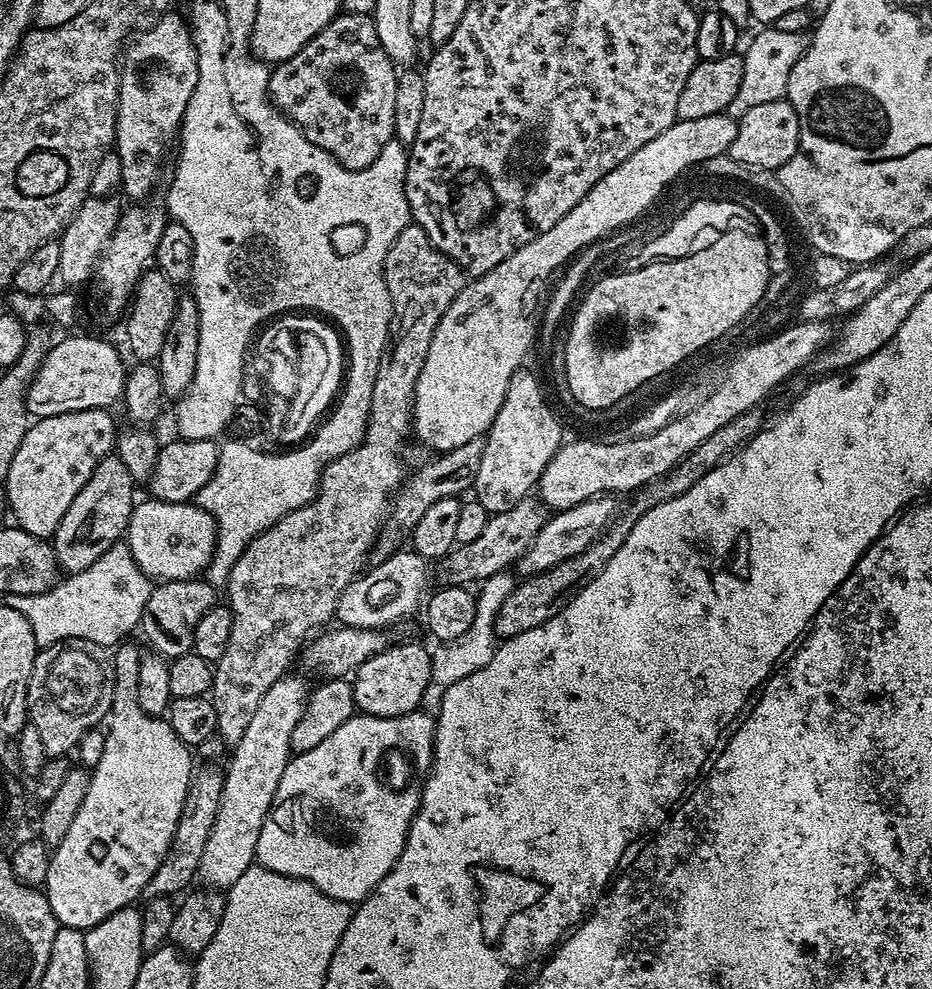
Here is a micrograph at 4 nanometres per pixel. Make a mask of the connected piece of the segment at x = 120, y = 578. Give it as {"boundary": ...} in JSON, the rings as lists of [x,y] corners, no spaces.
{"boundary":[[[121,542],[110,546],[94,566],[65,575],[49,592],[8,596],[6,604],[30,622],[40,648],[60,640],[89,640],[108,650],[119,645],[127,632],[137,631],[153,587],[153,581],[136,564],[127,543]]]}

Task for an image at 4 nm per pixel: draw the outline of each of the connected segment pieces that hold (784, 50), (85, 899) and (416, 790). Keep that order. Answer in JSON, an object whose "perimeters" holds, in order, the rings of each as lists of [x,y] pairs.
{"perimeters":[[[[774,26],[765,27],[748,44],[748,49],[742,52],[744,65],[742,66],[742,82],[738,85],[738,94],[734,94],[734,102],[730,102],[727,115],[739,118],[751,110],[753,106],[763,106],[766,102],[778,102],[788,95],[790,70],[798,66],[798,58],[808,51],[809,37],[805,33],[790,34],[778,30]]],[[[120,698],[115,701],[106,720],[105,749],[102,750],[102,758],[98,759],[96,768],[91,769],[92,777],[90,778],[90,786],[86,790],[86,799],[82,801],[82,807],[79,808],[77,816],[74,817],[74,823],[70,825],[66,838],[62,838],[62,842],[55,845],[54,851],[51,853],[50,870],[42,885],[50,902],[50,910],[54,910],[57,925],[87,930],[108,918],[110,914],[114,914],[115,911],[122,910],[128,905],[135,905],[136,899],[141,899],[143,888],[150,882],[150,878],[155,876],[155,871],[161,865],[162,858],[166,858],[166,850],[170,850],[172,845],[174,826],[178,826],[178,814],[182,814],[182,806],[186,802],[188,788],[192,785],[194,775],[192,760],[194,761],[193,749],[184,744],[182,738],[178,738],[178,734],[169,726],[164,716],[146,714],[146,710],[142,710],[142,706],[138,704],[133,704],[131,699],[123,700]]],[[[417,710],[394,718],[357,714],[351,716],[346,722],[342,722],[342,726],[338,726],[338,730],[334,730],[334,734],[330,734],[330,738],[325,738],[319,746],[314,746],[314,750],[295,753],[289,759],[286,770],[282,770],[282,782],[278,782],[272,809],[268,811],[262,822],[262,834],[258,834],[255,863],[259,867],[274,870],[283,876],[293,876],[310,882],[314,886],[318,886],[318,890],[322,890],[322,894],[335,900],[345,900],[350,905],[366,899],[378,886],[378,882],[382,882],[382,878],[386,878],[386,874],[390,874],[390,870],[398,862],[398,858],[406,846],[408,831],[416,816],[416,809],[420,807],[420,795],[424,792],[424,782],[428,778],[429,770],[432,769],[432,740],[435,736],[436,726],[433,717],[424,710]]]]}

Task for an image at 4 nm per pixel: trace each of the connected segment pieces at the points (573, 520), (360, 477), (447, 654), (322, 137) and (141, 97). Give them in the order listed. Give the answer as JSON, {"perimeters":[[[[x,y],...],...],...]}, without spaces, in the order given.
{"perimeters":[[[[605,494],[561,512],[553,511],[545,519],[542,530],[538,530],[534,542],[515,560],[515,575],[520,578],[539,576],[541,572],[548,572],[554,566],[582,554],[582,550],[586,550],[599,536],[608,531],[608,525],[618,512],[616,500],[615,495]]],[[[412,222],[409,223],[408,227],[400,231],[398,238],[394,238],[394,242],[386,254],[384,277],[386,278],[386,290],[390,290],[392,321],[390,322],[390,330],[388,331],[388,346],[384,349],[384,357],[378,366],[378,374],[374,378],[374,394],[370,398],[368,431],[364,434],[364,441],[356,448],[350,449],[346,454],[342,454],[338,458],[330,461],[320,474],[320,486],[316,497],[306,506],[302,506],[298,510],[286,514],[274,526],[270,526],[262,534],[254,537],[250,542],[250,546],[246,546],[246,550],[238,558],[238,562],[234,562],[234,570],[230,570],[230,574],[228,575],[226,585],[228,597],[226,597],[226,603],[232,609],[230,643],[226,646],[226,654],[222,654],[222,658],[215,661],[212,674],[212,691],[210,693],[210,699],[214,706],[214,714],[218,714],[218,726],[216,730],[219,736],[224,739],[225,745],[234,746],[240,741],[242,734],[246,734],[246,726],[250,723],[250,718],[254,718],[254,710],[258,710],[258,702],[262,702],[263,696],[266,695],[266,690],[270,690],[270,686],[274,686],[274,682],[278,682],[283,676],[289,675],[291,668],[288,667],[295,660],[297,663],[298,657],[301,655],[302,649],[309,637],[319,633],[329,623],[327,620],[329,619],[331,621],[335,617],[339,595],[342,594],[342,590],[346,586],[350,585],[353,579],[365,571],[366,561],[369,559],[370,553],[376,543],[376,538],[380,535],[380,529],[390,511],[390,501],[405,479],[406,471],[404,472],[404,464],[400,461],[400,456],[396,451],[399,450],[400,443],[407,436],[410,436],[412,432],[412,395],[414,394],[414,386],[418,382],[418,374],[422,374],[422,362],[426,362],[426,354],[430,350],[430,338],[434,338],[434,330],[438,326],[442,314],[446,314],[450,302],[454,302],[454,298],[458,298],[458,294],[463,290],[466,283],[466,273],[450,257],[442,254],[433,246],[430,238],[426,238],[426,230],[422,230],[415,222]]],[[[505,570],[486,578],[479,585],[480,592],[476,596],[476,609],[474,610],[474,623],[462,638],[443,641],[439,646],[431,649],[432,669],[430,670],[430,682],[426,686],[423,707],[428,710],[439,709],[442,698],[454,682],[466,678],[466,674],[474,674],[474,670],[482,670],[490,658],[494,658],[498,647],[496,634],[496,619],[502,602],[510,596],[518,583],[517,577],[511,571]]],[[[341,11],[294,58],[286,58],[268,73],[268,98],[273,106],[302,130],[314,146],[326,150],[342,166],[365,168],[382,154],[382,146],[394,138],[394,94],[397,69],[378,42],[371,15]]],[[[160,14],[151,21],[149,32],[137,31],[131,37],[122,56],[120,69],[120,92],[116,96],[116,143],[114,154],[122,162],[120,188],[132,199],[132,202],[144,202],[156,188],[156,179],[160,176],[160,163],[164,160],[164,151],[168,143],[175,141],[184,122],[186,106],[198,86],[198,54],[192,41],[189,25],[180,16]]]]}

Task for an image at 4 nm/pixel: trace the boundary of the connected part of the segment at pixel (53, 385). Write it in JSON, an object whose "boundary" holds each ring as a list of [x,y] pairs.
{"boundary":[[[96,336],[57,339],[28,387],[26,406],[29,417],[50,418],[54,414],[70,414],[74,410],[111,409],[112,403],[123,397],[125,375],[126,363],[110,341],[99,340]]]}

